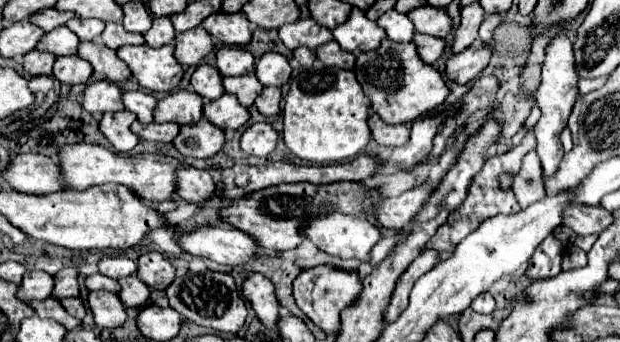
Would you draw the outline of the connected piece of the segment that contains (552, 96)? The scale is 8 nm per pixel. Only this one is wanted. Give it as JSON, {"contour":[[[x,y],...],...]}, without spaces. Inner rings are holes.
{"contour":[[[560,33],[550,43],[550,47],[546,51],[546,61],[544,61],[544,67],[542,67],[542,83],[540,83],[540,89],[536,93],[536,105],[540,107],[542,115],[540,115],[540,121],[534,127],[534,133],[536,133],[536,139],[538,139],[536,151],[540,155],[544,175],[556,173],[556,169],[560,165],[560,159],[564,155],[562,143],[560,143],[560,131],[566,127],[570,111],[572,111],[572,107],[576,103],[576,97],[578,97],[576,81],[578,81],[578,75],[576,75],[576,65],[574,65],[572,43],[564,33]]]}

